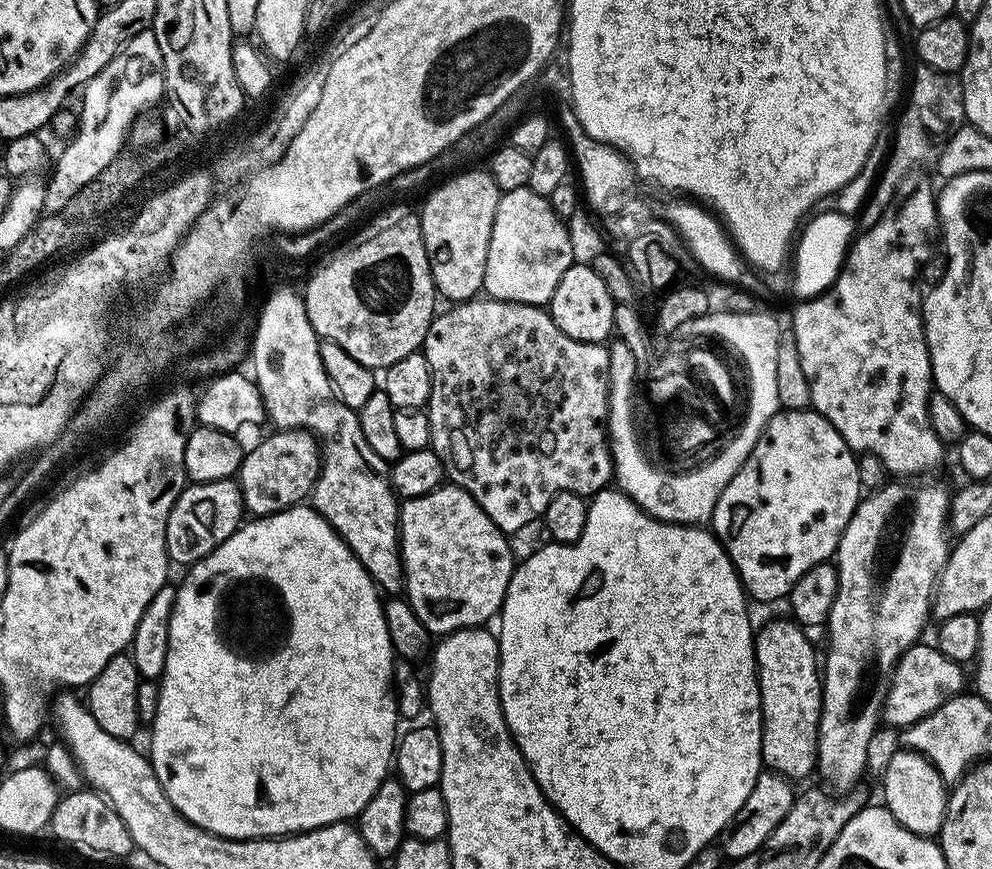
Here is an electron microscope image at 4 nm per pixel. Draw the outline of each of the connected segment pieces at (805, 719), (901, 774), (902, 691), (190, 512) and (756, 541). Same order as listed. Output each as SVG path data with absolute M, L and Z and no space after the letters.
M795 619L772 620L759 625L754 636L756 681L760 687L762 746L760 758L767 771L793 782L816 772L816 747L820 741L820 715L824 709L822 664L805 629Z
M899 751L889 758L884 768L883 807L894 814L894 818L906 826L906 830L919 836L935 837L944 821L949 789L926 757L917 752Z
M917 642L910 645L907 650L900 655L900 661L896 663L896 669L892 671L892 684L888 687L888 693L884 699L884 711L882 720L885 725L893 724L897 730L908 728L914 722L918 722L926 714L930 714L934 710L938 710L938 706L942 706L950 698L961 695L965 691L964 688L964 671L961 665L955 664L950 658L946 658L946 654L942 654L939 648L931 643Z
M235 479L215 480L205 484L189 483L168 515L166 522L166 550L173 565L191 566L206 558L230 534L234 534L245 519L244 499Z
M780 410L765 426L764 433L752 447L750 458L746 458L742 470L738 470L738 474L734 474L734 478L730 478L730 486L726 486L726 490L722 490L710 521L711 531L716 539L723 544L724 549L728 551L728 557L732 559L732 565L735 566L736 573L740 575L740 582L750 593L753 601L755 601L754 599L776 600L779 596L780 599L787 597L794 582L798 582L798 578L802 578L802 574L806 574L806 570L810 570L815 564L825 563L835 553L836 547L840 545L842 534L862 499L857 457L857 453L853 452L850 446L846 446L842 434L838 434L838 430L834 430L834 426L830 426L830 422L826 422L826 418L822 418L814 410Z

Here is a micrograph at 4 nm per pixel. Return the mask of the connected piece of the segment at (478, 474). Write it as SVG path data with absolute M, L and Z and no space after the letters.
M473 298L451 305L449 312L441 311L432 317L432 325L422 345L426 362L432 371L432 393L428 399L426 415L428 415L428 440L431 450L438 454L444 467L445 477L455 487L466 490L482 506L482 510L505 534L520 532L527 524L541 519L546 506L550 506L550 498L559 492L573 492L585 498L609 487L614 480L612 467L612 450L608 442L608 371L610 358L608 348L603 343L591 344L570 338L554 322L551 311L535 304L519 304L509 300L491 298Z

